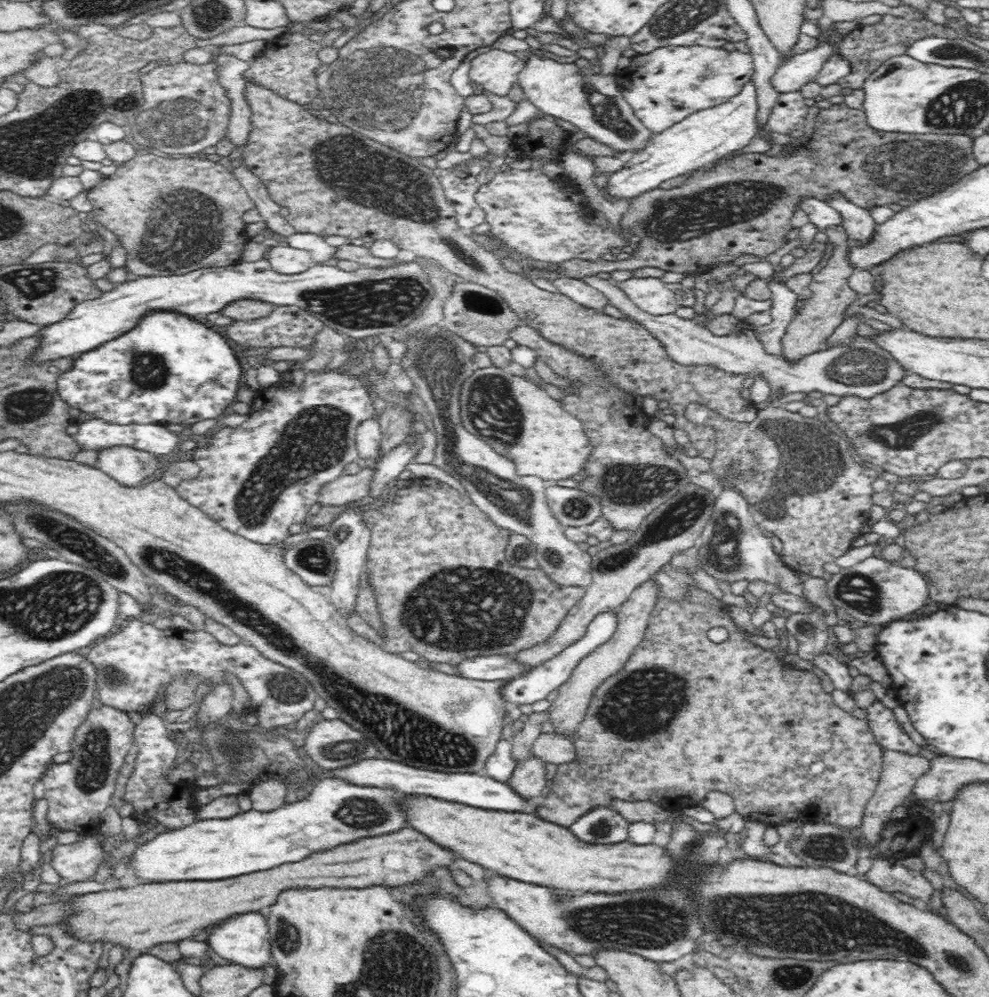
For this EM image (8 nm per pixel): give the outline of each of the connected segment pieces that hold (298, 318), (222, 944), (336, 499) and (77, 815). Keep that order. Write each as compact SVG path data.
M295 306L275 307L268 316L247 321L234 321L232 326L226 327L229 341L232 345L242 345L244 348L307 348L313 345L315 336L324 328L325 324L314 317L307 310Z
M239 913L221 923L209 934L209 946L223 959L250 969L270 968L274 964L271 956L269 928L262 914Z
M366 467L355 475L340 475L334 482L322 486L320 504L323 509L334 507L341 509L347 503L353 503L370 496L375 471Z
M106 704L90 708L89 714L73 736L70 760L50 764L42 776L43 798L48 800L48 820L54 830L82 833L90 832L90 828L96 826L100 814L110 806L116 776L124 764L124 756L134 744L136 725L126 711Z

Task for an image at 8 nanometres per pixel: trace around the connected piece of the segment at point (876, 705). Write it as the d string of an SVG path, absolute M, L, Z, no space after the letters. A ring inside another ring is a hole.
M878 698L864 709L866 722L880 747L912 756L920 755L922 746L916 744L901 727L894 710L886 707Z

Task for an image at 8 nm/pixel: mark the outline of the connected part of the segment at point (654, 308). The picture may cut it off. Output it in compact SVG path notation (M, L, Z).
M631 277L618 285L632 302L651 315L672 314L680 307L677 294L659 278Z

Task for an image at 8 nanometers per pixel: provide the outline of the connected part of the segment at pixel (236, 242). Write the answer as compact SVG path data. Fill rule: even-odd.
M137 152L134 158L116 166L114 174L104 178L90 190L86 190L86 196L93 204L91 210L91 217L97 222L106 226L109 232L114 232L117 240L121 242L119 247L125 249L127 254L127 263L125 269L130 271L130 276L164 276L164 275L181 275L182 273L189 273L201 268L224 268L235 265L241 261L242 251L244 245L250 240L250 237L244 232L244 222L242 215L247 210L255 208L255 203L249 197L247 190L240 185L240 182L234 177L231 170L225 168L219 162L211 161L204 158L203 155L199 157L177 157L166 158L161 156L150 157L150 153Z

